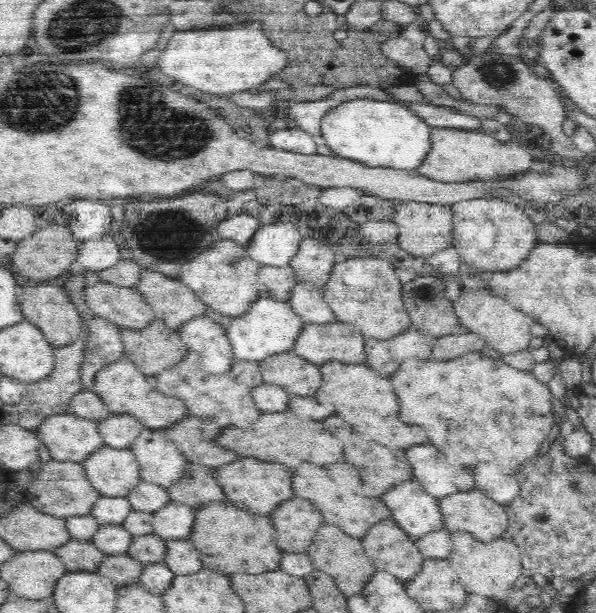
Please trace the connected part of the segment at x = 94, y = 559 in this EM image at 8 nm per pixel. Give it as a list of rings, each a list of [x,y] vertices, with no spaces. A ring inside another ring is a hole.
[[[70,539],[66,544],[55,547],[52,552],[62,560],[70,572],[96,572],[98,565],[107,557],[91,540]]]

